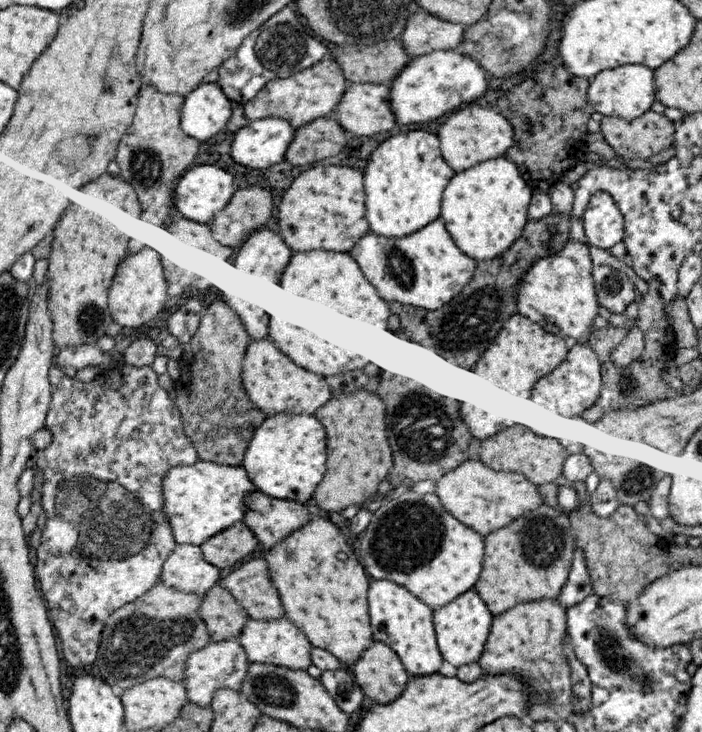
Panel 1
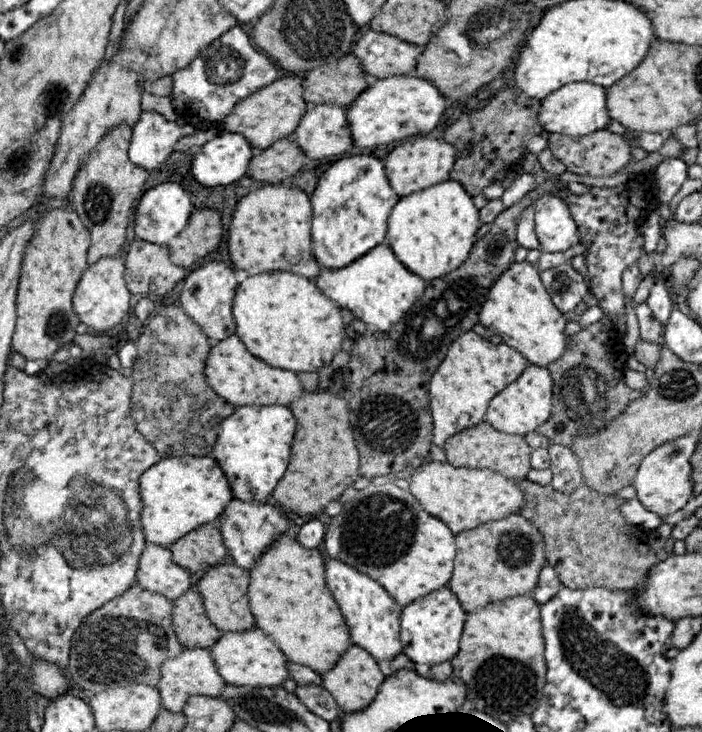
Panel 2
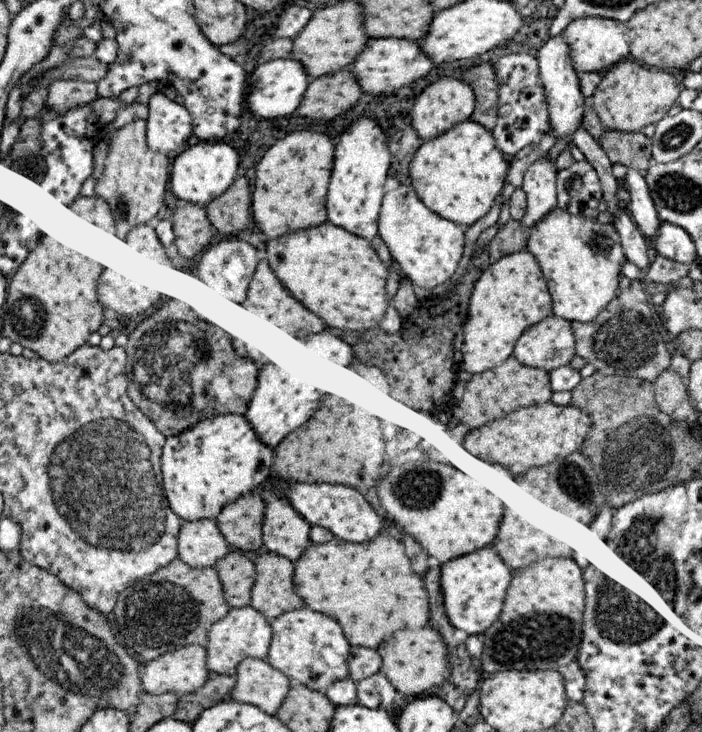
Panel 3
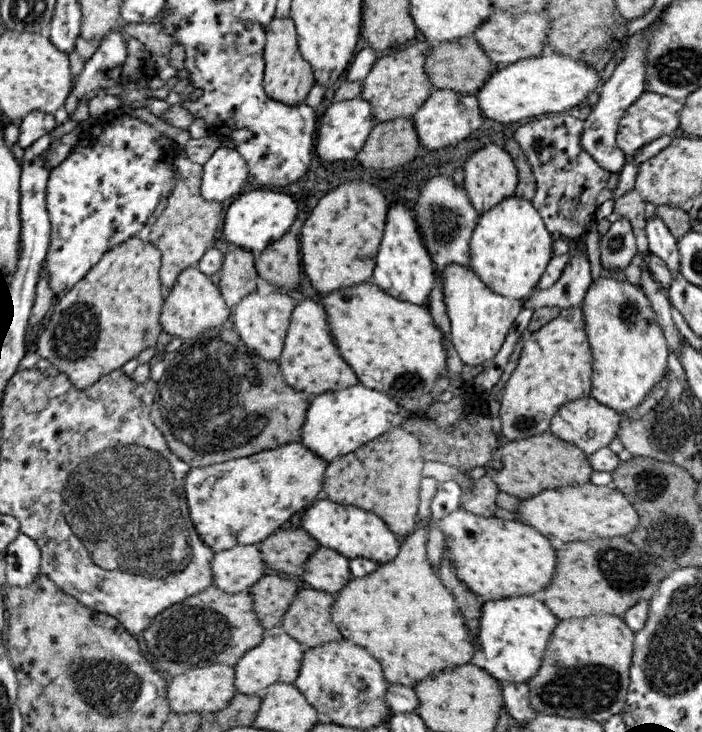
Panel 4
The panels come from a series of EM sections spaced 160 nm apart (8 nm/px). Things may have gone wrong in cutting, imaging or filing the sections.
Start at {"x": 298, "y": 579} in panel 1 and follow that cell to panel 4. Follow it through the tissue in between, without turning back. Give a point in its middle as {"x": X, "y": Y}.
{"x": 402, "y": 616}

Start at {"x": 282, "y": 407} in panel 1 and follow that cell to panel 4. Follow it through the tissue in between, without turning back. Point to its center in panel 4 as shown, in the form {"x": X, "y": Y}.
{"x": 309, "y": 362}

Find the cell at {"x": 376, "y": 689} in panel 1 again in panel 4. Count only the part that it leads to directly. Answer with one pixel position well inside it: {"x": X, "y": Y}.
{"x": 458, "y": 701}

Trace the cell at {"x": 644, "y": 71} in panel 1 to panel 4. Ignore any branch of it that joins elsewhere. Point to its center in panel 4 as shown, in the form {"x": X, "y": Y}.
{"x": 652, "y": 116}

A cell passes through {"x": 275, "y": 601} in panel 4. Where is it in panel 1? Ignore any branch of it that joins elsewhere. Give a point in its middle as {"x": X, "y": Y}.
{"x": 222, "y": 615}

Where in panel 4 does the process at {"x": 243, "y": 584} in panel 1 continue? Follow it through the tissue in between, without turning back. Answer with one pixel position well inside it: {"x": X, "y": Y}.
{"x": 308, "y": 621}

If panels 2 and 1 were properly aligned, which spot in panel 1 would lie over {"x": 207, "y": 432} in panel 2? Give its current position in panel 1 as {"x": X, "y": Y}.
{"x": 246, "y": 438}

